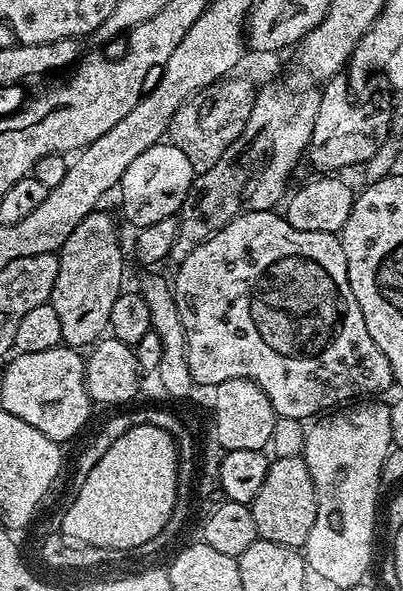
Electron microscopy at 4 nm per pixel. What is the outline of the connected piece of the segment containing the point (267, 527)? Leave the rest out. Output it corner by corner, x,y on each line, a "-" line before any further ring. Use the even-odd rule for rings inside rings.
301,455
271,459
268,474
264,474
264,486
260,486
260,494
256,494
250,509
259,540
276,542
289,548
303,547
317,518
317,502
312,476

